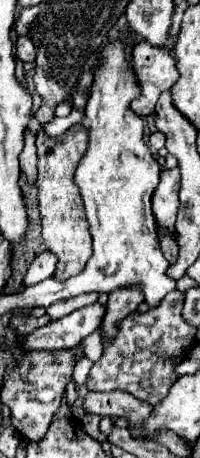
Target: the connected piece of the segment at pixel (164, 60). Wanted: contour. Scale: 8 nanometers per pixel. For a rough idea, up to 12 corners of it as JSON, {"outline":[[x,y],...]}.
{"outline":[[148,41],[132,55],[142,95],[140,117],[154,115],[158,97],[180,77],[174,57]]}

